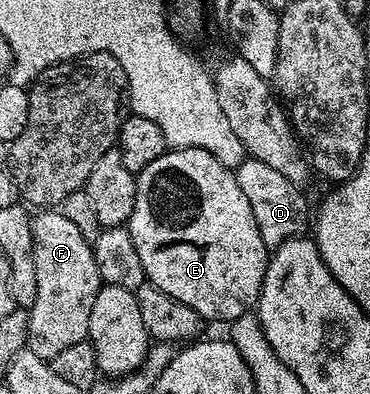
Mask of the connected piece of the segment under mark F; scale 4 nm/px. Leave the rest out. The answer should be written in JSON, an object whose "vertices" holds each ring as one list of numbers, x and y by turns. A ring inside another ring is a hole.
{"vertices":[[55,208,44,209,34,215,31,227,33,228,33,264,37,268,37,300,33,300,33,304,29,307,26,349,49,360,65,348,70,348,72,344,88,341,89,316,93,313,93,303,97,301,99,287,104,283,97,272,97,260,92,243,81,236,77,225,62,212]]}

